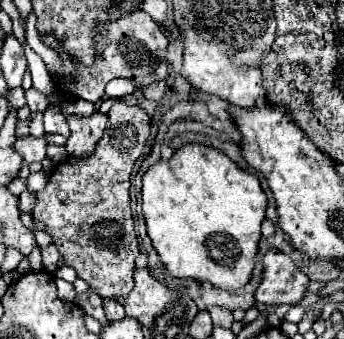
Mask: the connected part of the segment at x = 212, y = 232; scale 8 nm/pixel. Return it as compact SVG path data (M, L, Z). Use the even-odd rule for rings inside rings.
M184 144L168 160L152 164L142 176L142 210L148 236L162 264L172 276L208 280L224 290L238 290L250 280L258 252L260 224L266 212L266 194L254 174L244 172L224 152L204 144Z

